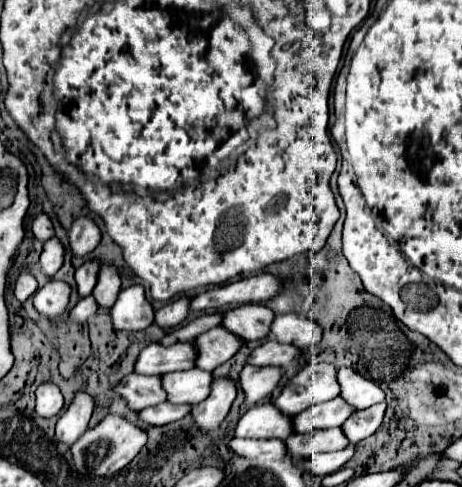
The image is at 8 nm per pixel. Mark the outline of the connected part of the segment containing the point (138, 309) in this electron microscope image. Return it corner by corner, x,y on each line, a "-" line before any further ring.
130,286
120,292
116,304
110,310
114,330
138,332
154,322
154,310
144,296
142,286

